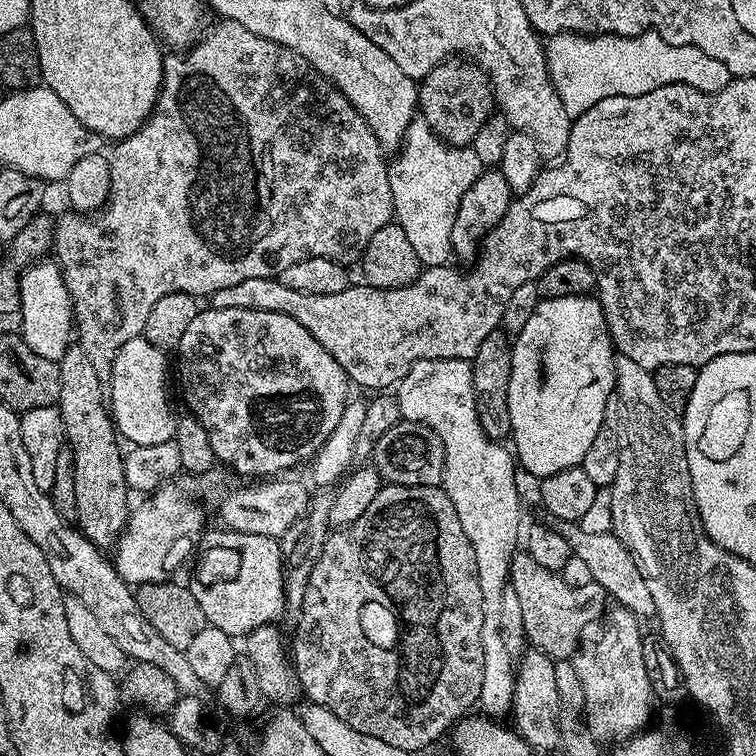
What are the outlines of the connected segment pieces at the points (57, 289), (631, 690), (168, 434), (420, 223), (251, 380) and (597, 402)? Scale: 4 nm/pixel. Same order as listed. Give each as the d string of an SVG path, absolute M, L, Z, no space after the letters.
M36 262L24 269L20 277L20 309L20 332L30 350L34 350L34 354L42 354L42 358L58 362L74 340L72 299L66 290L66 282L60 273L59 264Z
M609 607L604 615L596 623L591 624L581 636L576 655L571 659L574 670L578 670L578 679L582 681L582 690L586 694L584 717L590 726L590 734L594 734L594 738L604 746L623 742L649 727L648 719L652 716L654 697L650 677L646 674L644 636L642 631L640 632L640 624L641 621L625 608Z
M145 336L130 338L122 350L118 350L118 358L114 358L112 382L110 385L110 411L112 422L117 433L129 445L155 446L158 442L173 439L176 434L177 413L172 413L172 400L168 397L168 360L165 349L154 346Z
M417 118L406 130L396 158L388 170L395 223L406 230L406 238L413 244L424 268L448 264L453 259L450 230L454 230L458 202L462 202L462 194L470 190L482 171L478 154L474 154L471 146L444 143L432 133L424 119Z
M205 307L196 315L194 322L190 322L186 334L182 334L182 342L175 348L174 356L180 359L180 388L184 391L185 402L188 403L187 411L200 420L202 426L206 426L206 434L210 434L210 446L214 446L217 461L221 465L229 464L240 476L276 478L287 473L284 471L291 464L300 464L303 460L304 463L311 461L318 449L326 442L326 438L330 438L330 434L338 426L344 407L350 402L348 396L350 381L340 363L329 354L326 346L322 346L322 342L318 342L318 338L314 338L314 334L310 334L310 330L306 330L306 326L302 326L302 322L294 322L294 318L281 312Z
M591 295L541 299L539 306L534 310L534 314L530 314L526 326L522 326L522 330L515 333L512 340L512 365L510 366L510 390L508 391L508 409L510 410L510 426L512 427L510 444L514 449L515 459L523 471L525 468L530 475L543 478L558 474L559 471L566 471L568 468L583 465L586 450L590 450L590 442L594 442L594 434L598 434L598 430L604 424L604 415L610 410L608 399L610 401L613 399L616 390L617 355L618 353L612 343L612 335L608 332L604 308L600 305L599 299L593 298Z

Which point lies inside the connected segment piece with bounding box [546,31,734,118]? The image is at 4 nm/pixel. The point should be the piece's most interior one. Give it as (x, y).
(584, 69)

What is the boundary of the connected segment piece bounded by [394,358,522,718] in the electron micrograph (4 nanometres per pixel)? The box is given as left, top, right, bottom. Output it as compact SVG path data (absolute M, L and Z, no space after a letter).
M450 358L420 360L400 379L394 395L404 420L430 426L434 434L442 438L446 450L442 487L450 502L454 502L454 511L462 522L462 530L466 530L466 538L470 538L470 546L474 546L478 586L482 586L484 661L478 708L489 718L507 717L512 711L517 673L513 653L506 642L502 642L502 594L509 587L508 571L522 536L520 492L516 489L517 461L501 441L491 440L482 430L469 361Z

